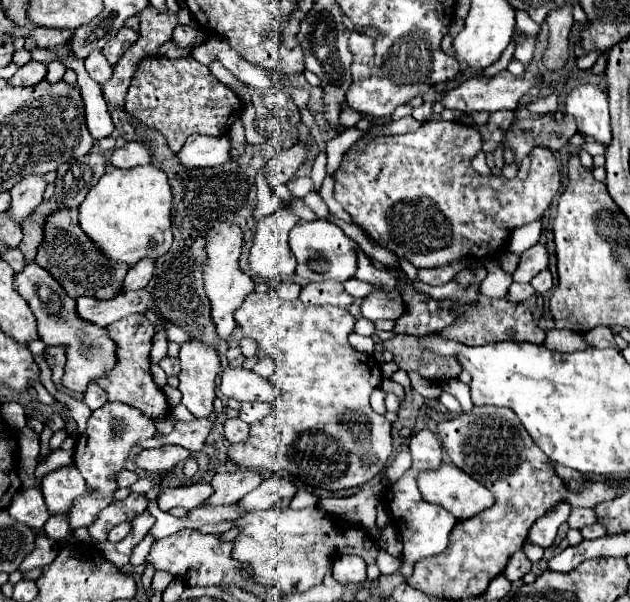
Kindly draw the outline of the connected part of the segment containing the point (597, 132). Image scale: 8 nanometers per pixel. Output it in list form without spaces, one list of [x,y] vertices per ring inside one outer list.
[[[589,83],[579,85],[575,91],[567,95],[565,107],[567,113],[575,117],[579,133],[593,137],[601,145],[611,143],[609,107],[607,107],[605,91]]]

